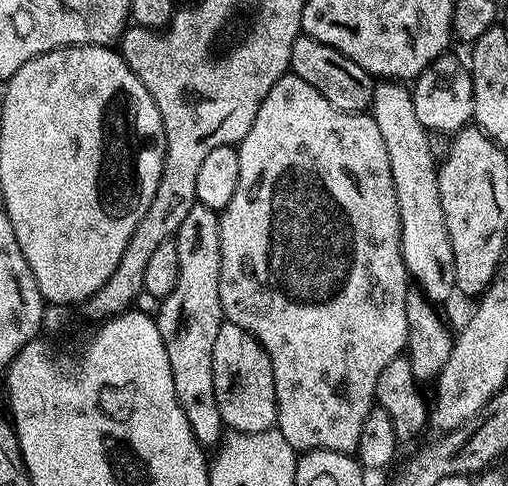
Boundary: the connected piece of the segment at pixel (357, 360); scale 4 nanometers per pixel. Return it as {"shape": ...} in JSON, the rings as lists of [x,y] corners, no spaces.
{"shape":[[[287,75],[268,91],[256,120],[248,135],[237,146],[240,159],[240,180],[232,194],[232,203],[220,213],[220,303],[222,316],[248,331],[264,347],[272,363],[272,379],[276,383],[276,427],[284,439],[296,451],[327,449],[328,451],[353,454],[358,447],[360,427],[364,427],[364,415],[375,408],[376,379],[380,371],[388,367],[392,359],[403,356],[408,339],[408,315],[406,314],[406,290],[408,270],[402,257],[402,228],[400,211],[396,203],[396,187],[392,183],[392,166],[388,164],[388,150],[376,127],[376,119],[369,112],[349,113],[332,107],[316,87],[304,83],[304,79]]]}

